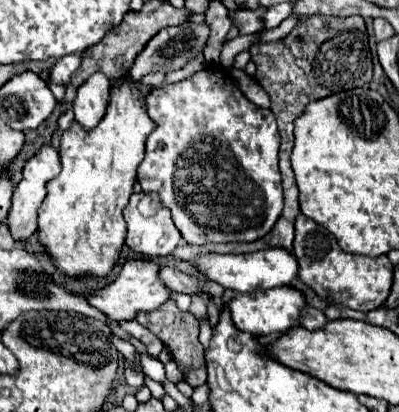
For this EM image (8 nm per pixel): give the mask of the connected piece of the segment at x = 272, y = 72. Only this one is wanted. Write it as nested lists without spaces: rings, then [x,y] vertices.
[[[302,16],[294,30],[282,42],[268,42],[268,44],[254,44],[250,48],[252,62],[256,64],[256,82],[268,92],[272,100],[272,112],[278,120],[278,130],[282,136],[280,146],[280,174],[282,174],[282,188],[284,188],[284,210],[274,224],[274,228],[260,240],[252,244],[206,244],[206,246],[178,246],[174,250],[176,260],[190,254],[200,252],[222,252],[222,254],[240,254],[240,252],[258,252],[268,248],[284,248],[292,252],[294,240],[294,220],[300,214],[298,208],[298,188],[294,182],[294,174],[290,168],[290,152],[292,152],[292,122],[304,112],[308,102],[326,98],[330,94],[338,94],[342,90],[362,88],[368,86],[372,80],[372,54],[368,46],[366,24],[360,16],[350,18],[332,18],[332,16]]]

